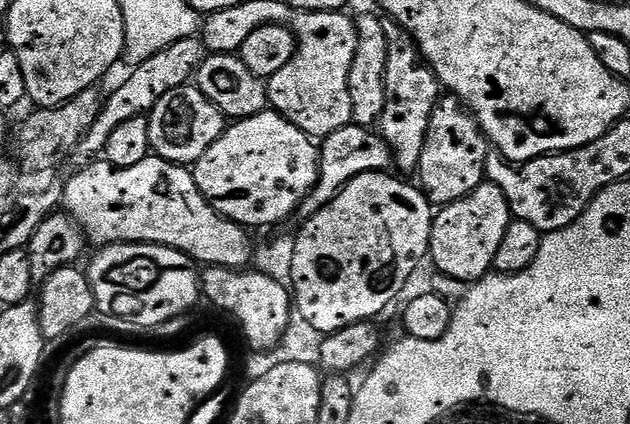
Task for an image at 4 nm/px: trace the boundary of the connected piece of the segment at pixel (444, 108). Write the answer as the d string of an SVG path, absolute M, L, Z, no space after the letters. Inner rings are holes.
M453 94L441 95L426 130L418 169L418 184L428 197L428 203L443 206L458 202L458 198L466 198L466 194L473 192L479 184L485 183L484 167L489 151L487 136L463 101Z

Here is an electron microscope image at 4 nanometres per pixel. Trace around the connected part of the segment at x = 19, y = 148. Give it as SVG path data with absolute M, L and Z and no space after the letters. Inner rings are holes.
M99 87L82 90L74 98L70 98L65 104L60 104L56 108L35 109L33 116L28 116L20 124L20 129L14 132L14 152L15 159L25 164L32 172L48 172L51 168L56 168L68 155L75 153L84 135L98 122L101 112L104 111L105 97L100 96Z

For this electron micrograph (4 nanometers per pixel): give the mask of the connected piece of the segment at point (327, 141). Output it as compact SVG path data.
M347 124L342 126L342 130L334 130L334 134L323 137L322 143L319 145L320 150L320 169L318 170L318 178L314 182L314 186L310 190L310 194L306 194L306 198L302 198L298 209L298 216L301 221L310 219L314 214L318 214L318 210L326 207L333 198L343 190L343 188L354 178L358 178L367 172L382 172L393 167L392 147L384 141L383 136L377 134L372 128L363 128L361 124Z

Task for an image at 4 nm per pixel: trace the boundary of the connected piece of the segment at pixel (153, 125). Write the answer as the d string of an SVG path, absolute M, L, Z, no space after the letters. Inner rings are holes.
M199 86L175 88L166 94L162 94L162 98L153 106L147 118L150 126L152 152L162 157L163 160L169 160L172 164L185 166L195 165L196 160L202 158L202 154L206 154L206 150L210 150L210 146L214 146L214 142L218 142L218 138L224 133L226 127L224 112L218 110L218 106L214 106L214 102L210 102L210 98L206 98L206 94L202 94Z

